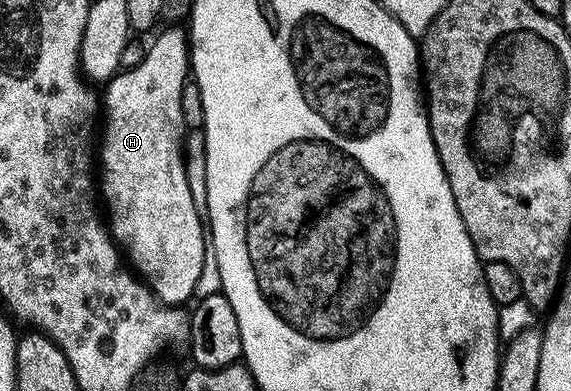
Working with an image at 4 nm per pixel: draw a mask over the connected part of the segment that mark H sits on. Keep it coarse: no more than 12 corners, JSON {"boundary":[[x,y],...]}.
{"boundary":[[183,27],[106,82],[97,185],[165,305],[209,237],[185,179]]}

